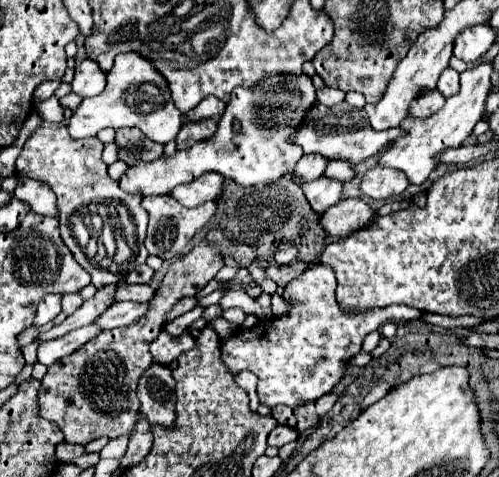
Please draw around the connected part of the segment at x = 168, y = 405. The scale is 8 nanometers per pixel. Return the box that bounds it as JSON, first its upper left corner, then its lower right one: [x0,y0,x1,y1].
[136,363,176,425]

